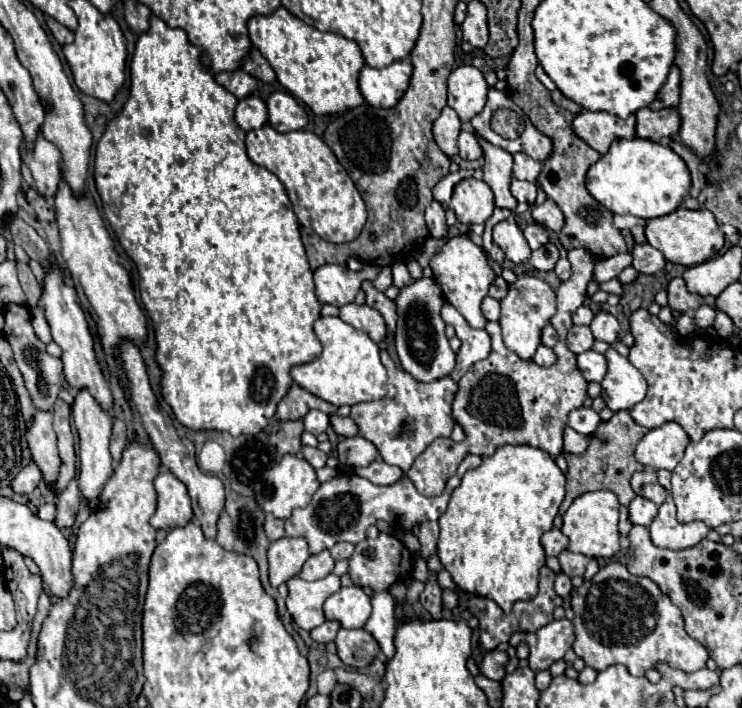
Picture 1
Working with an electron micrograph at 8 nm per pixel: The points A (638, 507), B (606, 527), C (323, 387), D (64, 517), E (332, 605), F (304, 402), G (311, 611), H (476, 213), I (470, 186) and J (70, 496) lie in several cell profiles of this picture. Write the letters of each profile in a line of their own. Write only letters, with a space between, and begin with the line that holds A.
A
B
C
D J
E
F
G
H I

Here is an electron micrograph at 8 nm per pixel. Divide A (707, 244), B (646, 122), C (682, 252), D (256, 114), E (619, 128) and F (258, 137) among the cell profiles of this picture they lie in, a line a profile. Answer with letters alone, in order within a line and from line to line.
A C
B
D
E
F

